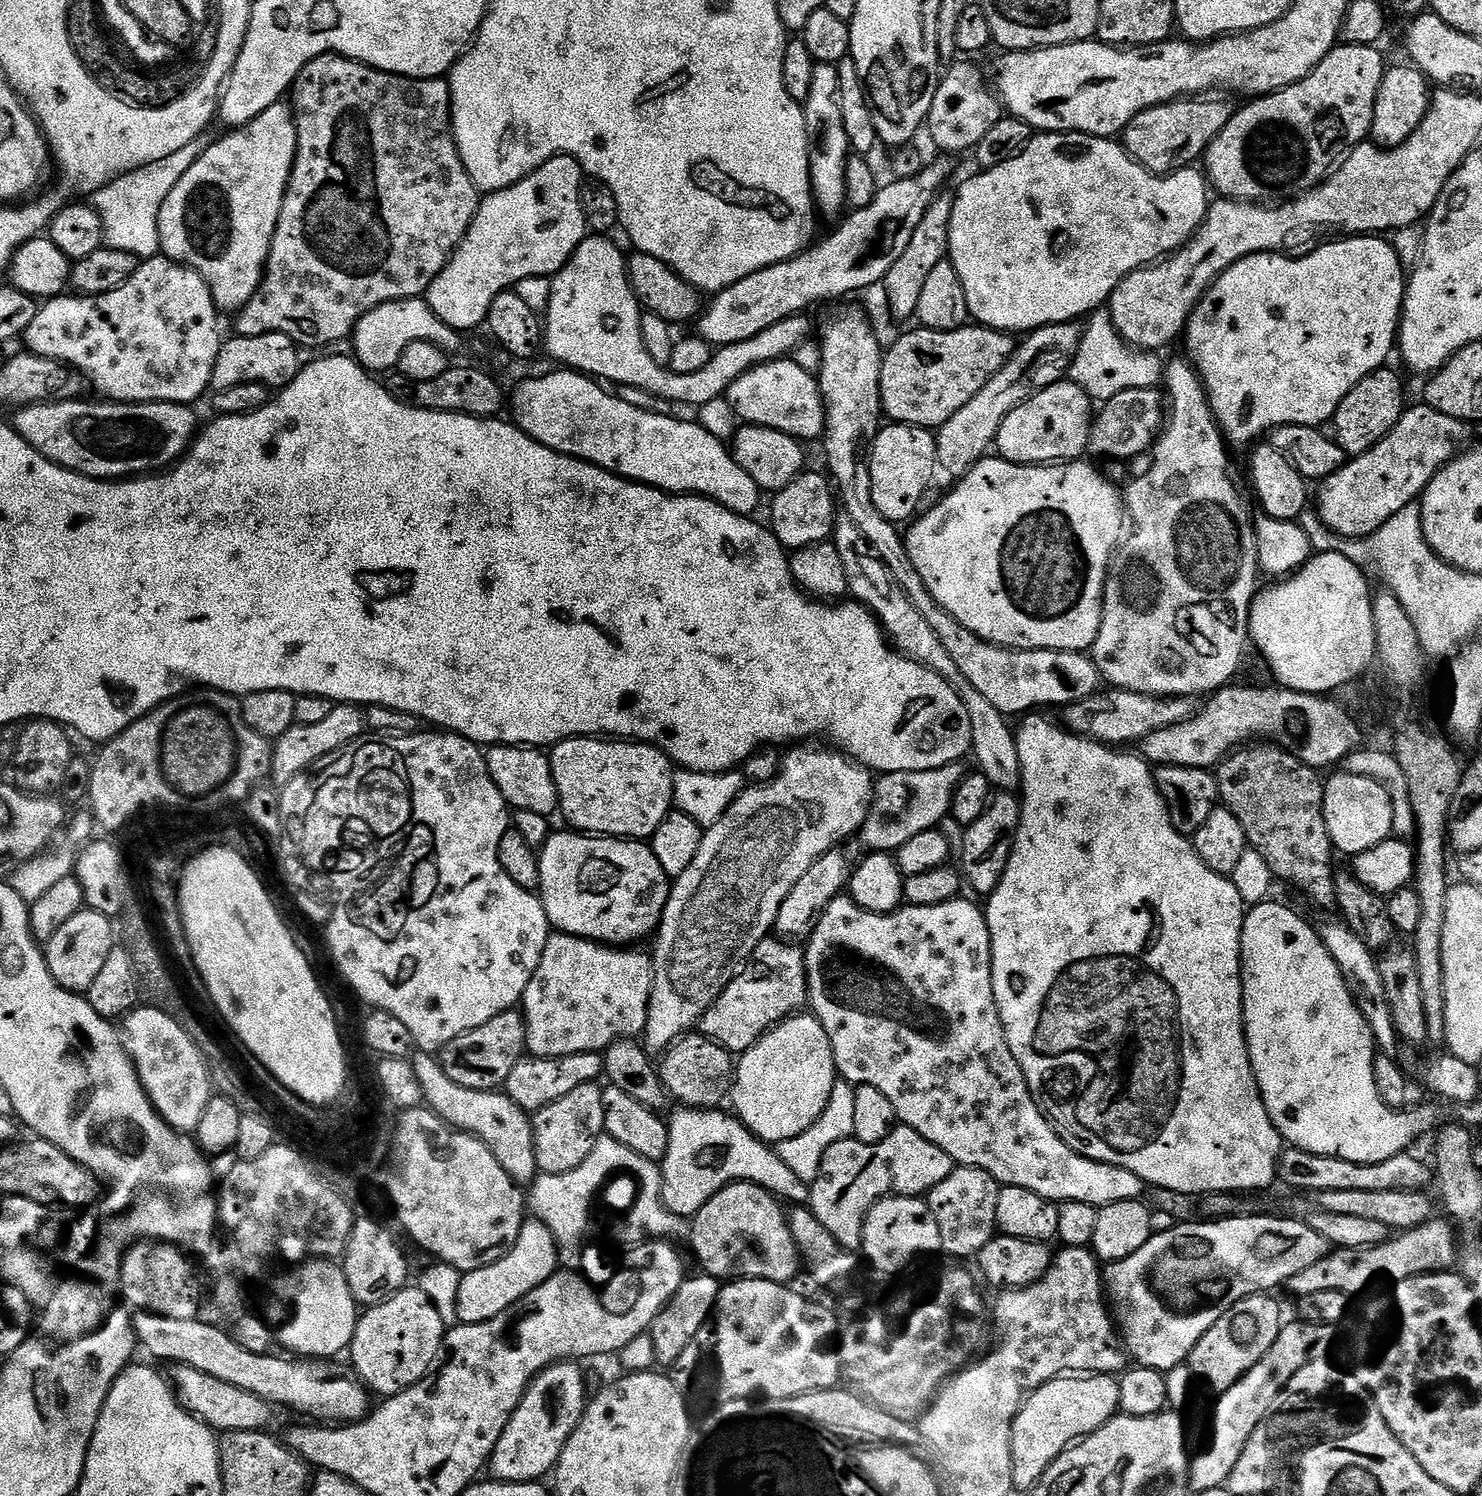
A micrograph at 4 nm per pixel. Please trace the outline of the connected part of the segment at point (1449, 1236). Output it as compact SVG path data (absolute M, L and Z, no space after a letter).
M1430 1219L1422 1226L1401 1231L1383 1244L1371 1244L1368 1248L1333 1247L1328 1255L1314 1262L1314 1266L1298 1270L1298 1274L1288 1279L1286 1288L1296 1298L1317 1290L1342 1290L1348 1297L1356 1298L1359 1292L1366 1291L1379 1280L1409 1280L1411 1276L1426 1276L1430 1272L1451 1269L1458 1260L1458 1239L1453 1225L1447 1219L1444 1220Z

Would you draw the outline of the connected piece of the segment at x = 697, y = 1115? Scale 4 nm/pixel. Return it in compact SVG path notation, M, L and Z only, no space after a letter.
M677 1107L668 1125L668 1149L660 1169L664 1203L671 1212L691 1218L728 1184L747 1182L764 1188L781 1201L804 1202L810 1196L809 1181L798 1178L773 1145L759 1140L739 1116L716 1108Z

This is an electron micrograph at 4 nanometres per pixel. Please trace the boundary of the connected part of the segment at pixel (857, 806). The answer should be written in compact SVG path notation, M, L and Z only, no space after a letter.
M800 742L795 746L789 747L787 749L789 752L785 751L783 753L780 761L780 775L775 780L771 781L767 786L745 787L739 798L726 810L724 817L704 832L702 842L698 846L698 854L694 854L690 866L686 866L686 870L681 876L675 877L668 894L668 901L664 907L664 916L660 919L658 935L655 937L655 940L657 939L656 952L653 951L651 953L652 993L650 994L650 1006L646 1014L646 1026L642 1033L643 1047L649 1053L663 1053L674 1041L679 1040L681 1036L693 1031L699 1025L700 1019L704 1016L708 1007L719 998L722 990L728 985L730 973L733 971L733 969L731 970L732 964L737 963L736 965L739 965L741 962L747 961L751 957L753 950L758 946L758 942L769 939L770 933L776 925L778 910L782 906L786 894L790 894L790 890L794 890L794 882L798 882L798 878L802 878L802 874L806 874L806 870L810 870L810 866L822 854L833 851L839 845L836 843L843 836L848 836L855 828L857 831L861 827L866 815L866 809L873 799L871 796L874 796L873 773L860 764L859 761L837 750L835 747L819 748L816 744L819 743Z

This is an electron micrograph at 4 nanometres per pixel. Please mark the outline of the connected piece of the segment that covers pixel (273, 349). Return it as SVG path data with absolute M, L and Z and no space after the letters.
M262 334L261 336L233 335L220 345L218 362L214 362L211 387L216 392L230 390L243 384L262 384L269 390L279 390L287 386L302 367L301 349L286 334Z

